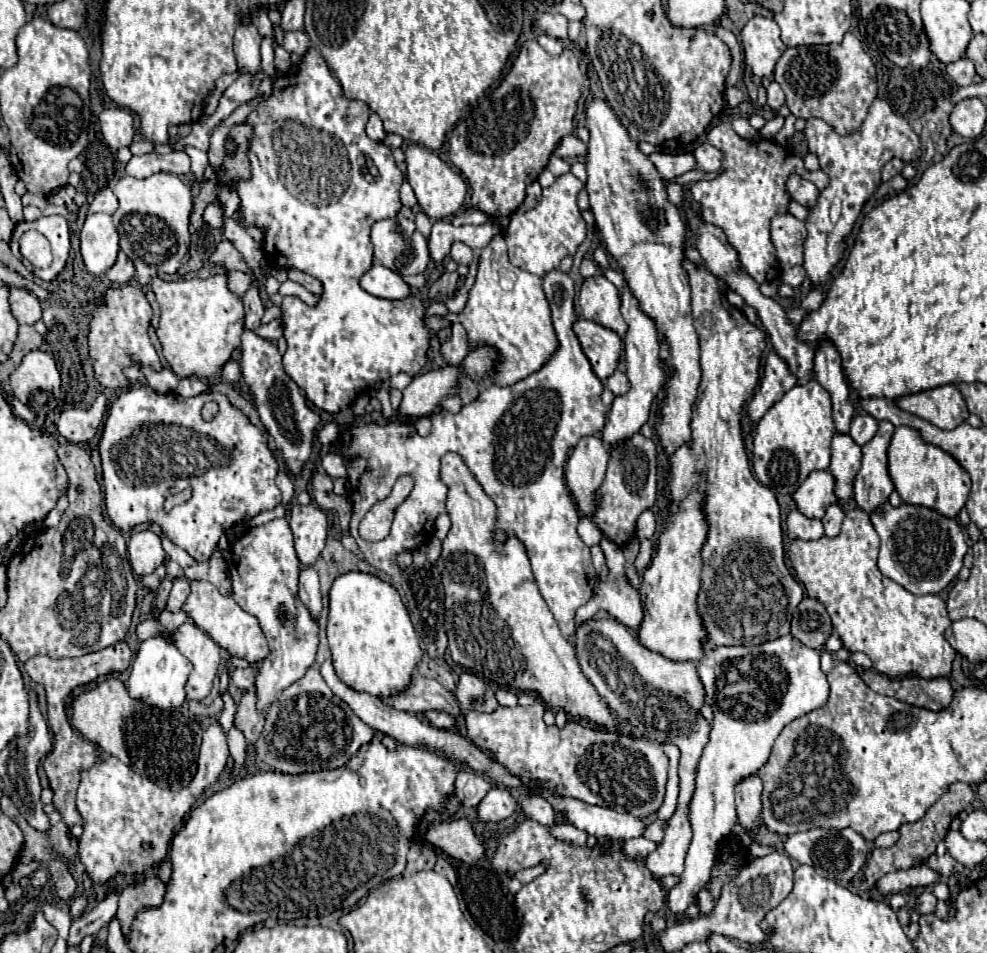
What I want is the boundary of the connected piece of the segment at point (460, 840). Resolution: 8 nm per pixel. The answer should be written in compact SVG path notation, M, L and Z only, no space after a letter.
M453 819L433 825L425 833L426 842L445 855L463 863L475 863L485 855L483 843L475 837L467 819Z

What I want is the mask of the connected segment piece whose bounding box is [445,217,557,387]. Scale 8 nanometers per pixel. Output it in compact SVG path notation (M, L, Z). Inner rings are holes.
M495 217L495 221L501 227L501 233L497 233L491 239L491 255L481 255L479 257L479 271L477 271L477 281L469 293L469 301L465 305L465 309L459 314L449 312L445 318L450 322L459 322L467 329L467 345L469 349L487 345L493 347L499 353L499 361L493 367L493 375L491 375L491 383L499 385L499 387L509 387L521 379L525 379L527 375L539 371L551 357L553 351L557 351L557 335L551 323L551 309L549 303L545 299L543 287L541 287L541 279L533 273L521 271L519 267L513 267L507 259L507 245L503 239L503 231L509 225L511 217Z

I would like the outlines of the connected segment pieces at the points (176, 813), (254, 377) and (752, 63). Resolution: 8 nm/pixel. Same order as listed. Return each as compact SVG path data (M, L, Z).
M215 721L205 729L203 735L199 771L191 785L181 791L157 787L115 757L97 761L91 769L83 771L77 791L77 809L85 819L83 835L79 837L79 859L85 865L91 881L99 885L111 881L119 873L143 875L159 865L167 855L167 847L177 823L181 823L183 817L193 809L203 789L217 781L227 767L227 759L227 731L219 725L219 721Z
M243 327L243 335L241 335L241 375L251 389L251 395L255 399L255 409L259 413L263 427L277 443L277 453L285 463L287 473L291 477L299 477L305 463L311 457L315 433L321 427L321 415L315 409L311 409L305 393L283 371L277 345L259 337L255 331L249 331L247 327Z
M755 15L747 21L741 31L743 49L745 49L745 63L751 67L753 75L769 77L773 75L777 59L787 49L779 37L779 27L775 19L767 19L763 15Z

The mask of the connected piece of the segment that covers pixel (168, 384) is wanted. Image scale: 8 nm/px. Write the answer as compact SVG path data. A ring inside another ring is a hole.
M141 367L141 371L145 373L151 389L155 389L157 393L171 393L177 389L177 383L179 383L179 377L171 371L171 369L163 369L161 373L155 373L147 367Z

